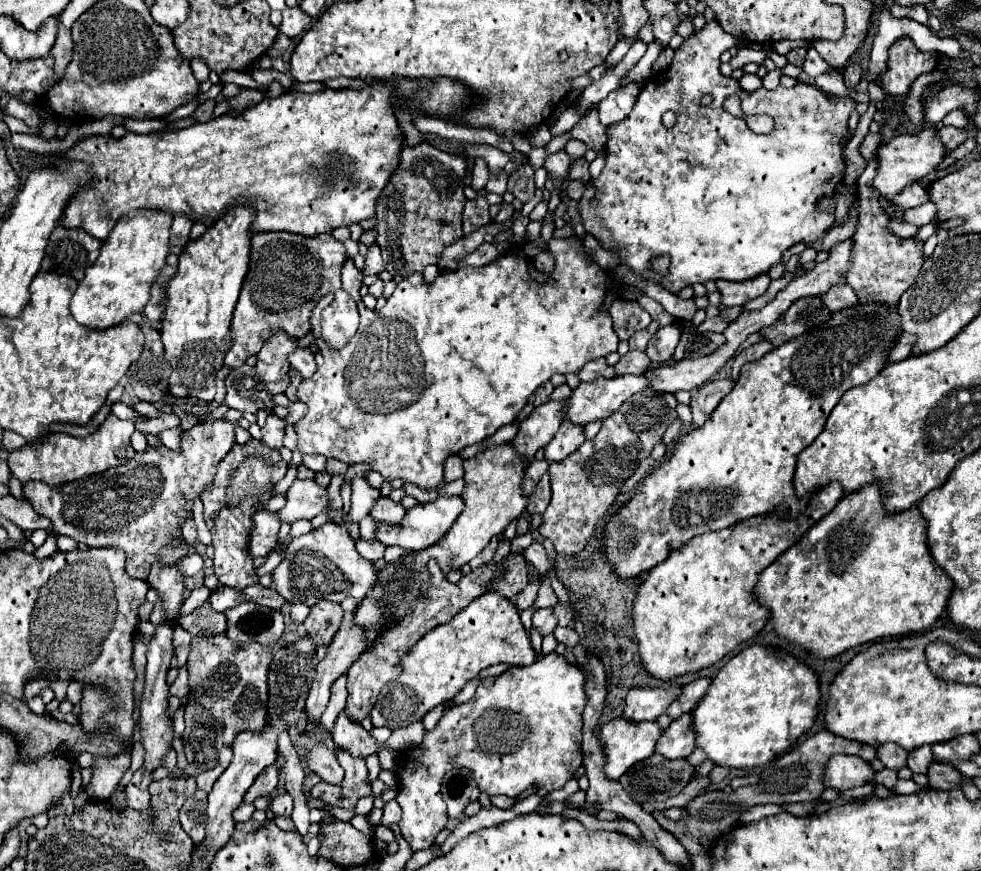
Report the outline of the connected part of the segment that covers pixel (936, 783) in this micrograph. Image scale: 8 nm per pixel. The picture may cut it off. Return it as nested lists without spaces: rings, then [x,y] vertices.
[[[940,762],[930,764],[926,776],[928,776],[928,786],[938,788],[938,790],[950,790],[954,786],[960,786],[960,780],[964,778],[958,770]]]

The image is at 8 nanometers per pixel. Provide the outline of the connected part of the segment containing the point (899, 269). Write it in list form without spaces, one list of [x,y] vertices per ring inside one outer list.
[[[876,156],[866,164],[862,176],[858,178],[858,224],[852,236],[852,268],[848,270],[846,282],[854,288],[858,300],[884,302],[896,306],[900,296],[912,286],[922,266],[922,244],[914,240],[896,238],[886,230],[890,218],[882,212],[878,204],[878,192],[872,188],[872,176],[876,176]]]

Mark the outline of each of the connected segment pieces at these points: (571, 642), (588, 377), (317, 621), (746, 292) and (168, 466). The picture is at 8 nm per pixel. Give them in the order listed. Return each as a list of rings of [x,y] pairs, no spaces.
[[[556,626],[554,628],[554,638],[566,646],[576,646],[578,644],[578,634],[574,628],[562,628],[562,626]]]
[[[598,358],[598,360],[588,362],[588,364],[578,372],[578,376],[580,376],[580,380],[584,380],[584,382],[592,382],[592,380],[596,380],[598,376],[616,376],[616,370],[606,364],[606,358]]]
[[[322,600],[316,606],[312,606],[308,618],[304,620],[304,626],[306,626],[306,630],[312,636],[316,646],[332,642],[334,634],[340,628],[342,616],[344,616],[344,610],[340,604]]]
[[[768,274],[756,276],[752,280],[744,282],[728,282],[728,280],[716,280],[716,286],[722,294],[722,304],[724,306],[742,306],[750,298],[758,298],[766,292],[770,284]]]
[[[206,420],[196,424],[194,428],[186,430],[182,434],[182,452],[176,454],[168,448],[148,448],[146,452],[138,452],[128,464],[120,468],[110,468],[108,472],[88,476],[84,480],[74,480],[72,484],[62,484],[60,488],[52,488],[44,482],[28,482],[22,488],[24,498],[32,502],[36,512],[52,520],[54,532],[70,536],[78,544],[96,546],[96,548],[122,548],[126,552],[126,572],[132,578],[146,580],[150,566],[154,560],[162,558],[164,562],[172,562],[176,558],[182,558],[190,552],[196,552],[194,546],[184,544],[178,548],[174,542],[174,532],[178,526],[184,524],[184,520],[190,516],[192,498],[200,496],[204,486],[208,486],[216,474],[218,462],[230,452],[234,444],[234,424],[228,420]]]

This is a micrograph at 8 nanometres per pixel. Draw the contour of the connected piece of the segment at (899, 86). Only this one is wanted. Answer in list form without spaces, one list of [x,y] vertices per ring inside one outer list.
[[[906,36],[898,38],[888,54],[888,68],[880,74],[880,86],[892,96],[906,96],[920,74],[936,70],[938,56],[934,52],[920,52]]]

